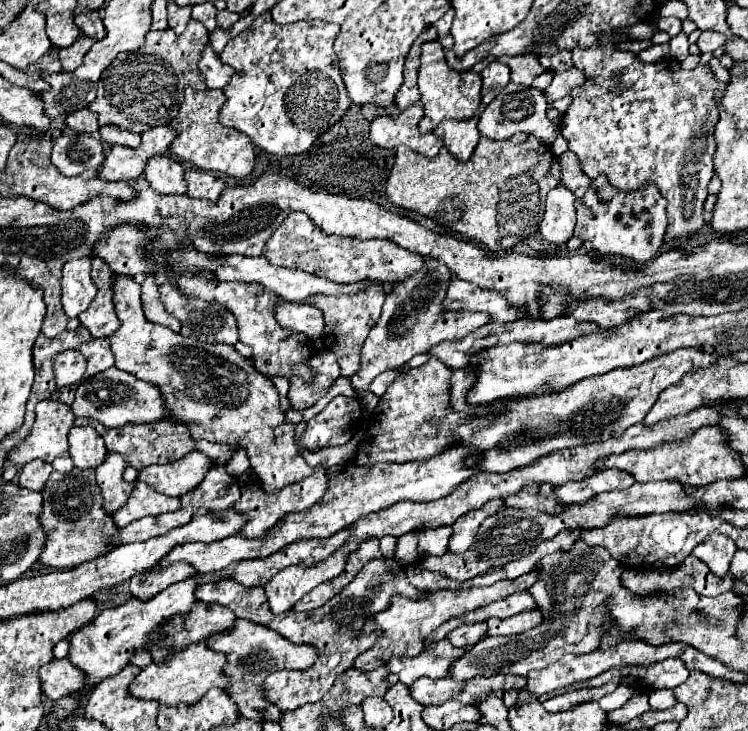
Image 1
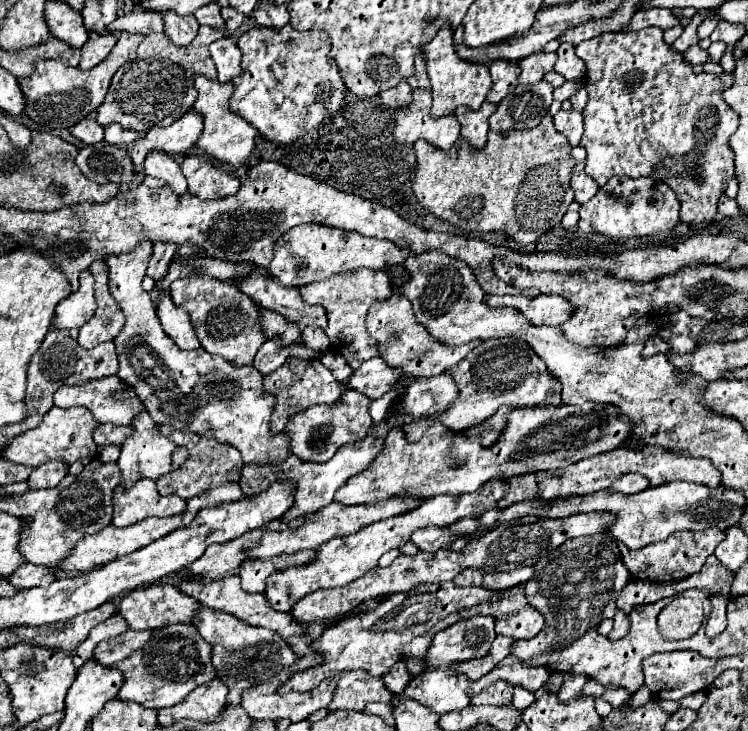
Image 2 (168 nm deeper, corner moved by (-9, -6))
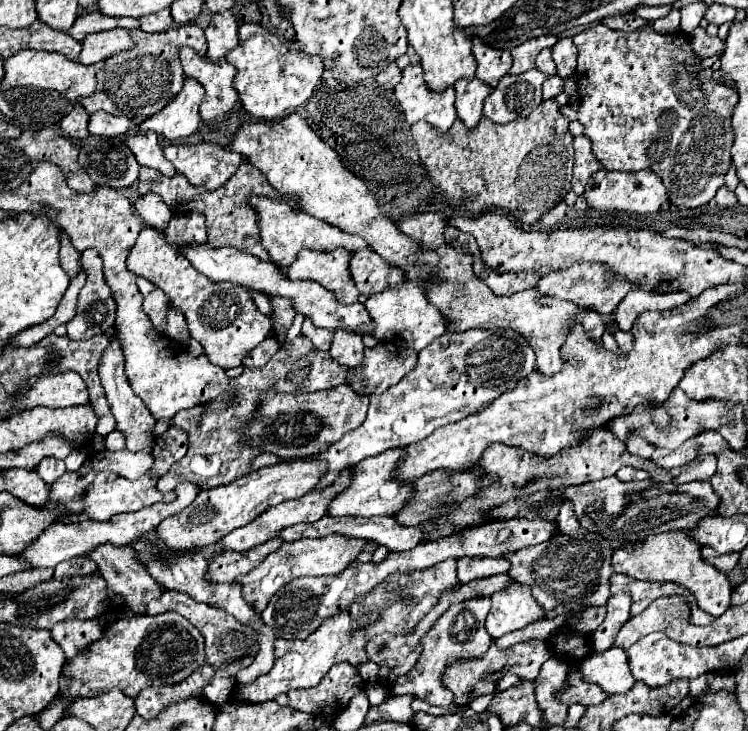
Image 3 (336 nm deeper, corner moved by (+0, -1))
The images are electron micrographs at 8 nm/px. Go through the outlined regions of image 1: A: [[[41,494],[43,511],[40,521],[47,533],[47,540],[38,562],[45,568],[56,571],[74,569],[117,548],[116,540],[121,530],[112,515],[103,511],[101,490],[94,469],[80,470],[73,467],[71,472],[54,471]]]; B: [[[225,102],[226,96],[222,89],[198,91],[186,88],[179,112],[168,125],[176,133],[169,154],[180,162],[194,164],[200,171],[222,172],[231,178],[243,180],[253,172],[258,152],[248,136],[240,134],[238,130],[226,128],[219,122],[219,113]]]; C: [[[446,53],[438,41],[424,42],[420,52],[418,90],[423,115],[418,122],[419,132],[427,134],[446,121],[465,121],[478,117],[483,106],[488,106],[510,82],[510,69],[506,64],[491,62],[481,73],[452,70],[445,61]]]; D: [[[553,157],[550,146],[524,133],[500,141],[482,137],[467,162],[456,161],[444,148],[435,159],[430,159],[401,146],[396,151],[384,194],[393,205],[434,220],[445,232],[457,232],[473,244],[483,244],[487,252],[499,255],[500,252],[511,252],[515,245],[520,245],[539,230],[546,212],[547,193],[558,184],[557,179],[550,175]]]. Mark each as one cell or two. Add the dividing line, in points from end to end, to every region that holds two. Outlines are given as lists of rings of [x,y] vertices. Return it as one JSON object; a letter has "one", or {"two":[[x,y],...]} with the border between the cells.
{"A":"one","B":"one","C":{"two":[[480,74],[480,94],[483,105]]},"D":"one"}

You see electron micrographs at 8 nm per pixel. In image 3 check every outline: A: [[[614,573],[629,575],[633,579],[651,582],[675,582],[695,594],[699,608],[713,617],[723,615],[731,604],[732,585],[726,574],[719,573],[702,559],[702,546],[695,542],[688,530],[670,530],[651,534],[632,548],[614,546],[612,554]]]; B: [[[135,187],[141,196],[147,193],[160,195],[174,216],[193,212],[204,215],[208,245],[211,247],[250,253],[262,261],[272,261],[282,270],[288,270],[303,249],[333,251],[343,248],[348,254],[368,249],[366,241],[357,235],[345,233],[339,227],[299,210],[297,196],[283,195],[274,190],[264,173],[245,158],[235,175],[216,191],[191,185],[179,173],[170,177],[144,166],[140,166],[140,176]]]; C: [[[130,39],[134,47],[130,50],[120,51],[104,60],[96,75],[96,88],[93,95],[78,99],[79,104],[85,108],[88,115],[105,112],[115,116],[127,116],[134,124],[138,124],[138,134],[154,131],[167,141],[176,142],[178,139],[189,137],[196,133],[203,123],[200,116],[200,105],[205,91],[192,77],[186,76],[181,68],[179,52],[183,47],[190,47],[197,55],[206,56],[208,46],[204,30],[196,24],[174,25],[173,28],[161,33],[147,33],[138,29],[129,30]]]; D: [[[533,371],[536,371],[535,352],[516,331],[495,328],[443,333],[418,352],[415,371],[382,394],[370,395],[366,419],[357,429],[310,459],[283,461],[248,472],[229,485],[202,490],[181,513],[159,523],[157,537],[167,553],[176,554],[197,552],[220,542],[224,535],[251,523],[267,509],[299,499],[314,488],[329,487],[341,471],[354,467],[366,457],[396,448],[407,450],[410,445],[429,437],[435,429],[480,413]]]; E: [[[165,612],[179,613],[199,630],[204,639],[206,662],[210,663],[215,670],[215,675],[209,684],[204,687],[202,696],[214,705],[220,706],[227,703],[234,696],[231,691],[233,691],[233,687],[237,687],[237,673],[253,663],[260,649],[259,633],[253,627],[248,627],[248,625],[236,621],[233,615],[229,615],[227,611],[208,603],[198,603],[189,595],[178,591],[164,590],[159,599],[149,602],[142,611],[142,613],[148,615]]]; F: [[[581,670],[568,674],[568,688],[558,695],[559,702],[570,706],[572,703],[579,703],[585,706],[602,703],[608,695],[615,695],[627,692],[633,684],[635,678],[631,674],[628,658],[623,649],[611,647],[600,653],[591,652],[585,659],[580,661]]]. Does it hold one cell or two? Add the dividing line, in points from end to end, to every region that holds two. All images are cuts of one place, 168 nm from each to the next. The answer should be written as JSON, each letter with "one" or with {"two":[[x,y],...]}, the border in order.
{"A":"one","B":{"two":[[298,210],[266,196],[254,195],[248,201],[258,214],[260,242],[268,259]]},"C":{"two":[[186,76],[178,93],[161,110],[150,117],[144,118],[138,124]]},"D":{"two":[[309,459],[321,461],[325,466],[319,475],[316,487]]},"E":"one","F":{"two":[[580,671],[581,678],[584,681],[596,684],[607,695]]}}

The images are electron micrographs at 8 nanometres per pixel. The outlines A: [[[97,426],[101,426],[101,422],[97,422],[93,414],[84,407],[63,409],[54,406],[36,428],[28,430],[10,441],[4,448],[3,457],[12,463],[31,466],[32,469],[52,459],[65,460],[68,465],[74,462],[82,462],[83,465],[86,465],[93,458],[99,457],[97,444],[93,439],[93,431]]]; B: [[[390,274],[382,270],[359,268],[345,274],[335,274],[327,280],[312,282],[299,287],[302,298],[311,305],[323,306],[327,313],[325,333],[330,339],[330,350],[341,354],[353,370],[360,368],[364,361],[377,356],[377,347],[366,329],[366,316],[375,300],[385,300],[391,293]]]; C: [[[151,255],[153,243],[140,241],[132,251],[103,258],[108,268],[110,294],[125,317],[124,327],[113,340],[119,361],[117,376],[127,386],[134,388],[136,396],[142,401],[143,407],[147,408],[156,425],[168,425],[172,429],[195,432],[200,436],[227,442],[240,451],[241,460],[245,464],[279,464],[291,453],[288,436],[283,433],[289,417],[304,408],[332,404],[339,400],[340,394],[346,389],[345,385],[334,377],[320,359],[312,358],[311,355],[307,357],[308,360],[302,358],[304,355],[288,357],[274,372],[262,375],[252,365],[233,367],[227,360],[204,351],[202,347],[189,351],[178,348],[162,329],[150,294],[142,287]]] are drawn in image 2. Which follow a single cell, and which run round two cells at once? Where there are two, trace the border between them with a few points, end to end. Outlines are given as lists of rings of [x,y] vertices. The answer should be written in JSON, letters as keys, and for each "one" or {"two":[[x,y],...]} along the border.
{"A":"one","B":"one","C":{"two":[[263,375],[262,387],[274,399],[269,420],[270,430],[274,434],[282,431]]}}

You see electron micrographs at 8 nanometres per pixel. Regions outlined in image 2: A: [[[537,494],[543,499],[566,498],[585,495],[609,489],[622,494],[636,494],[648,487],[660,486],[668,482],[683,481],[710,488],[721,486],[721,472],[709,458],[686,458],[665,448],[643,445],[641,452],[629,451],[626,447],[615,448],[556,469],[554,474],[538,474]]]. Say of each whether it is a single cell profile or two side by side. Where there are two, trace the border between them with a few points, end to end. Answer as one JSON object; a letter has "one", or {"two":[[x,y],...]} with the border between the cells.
{"A":{"two":[[650,486],[649,481],[642,474],[629,472],[621,475],[609,488]]}}

